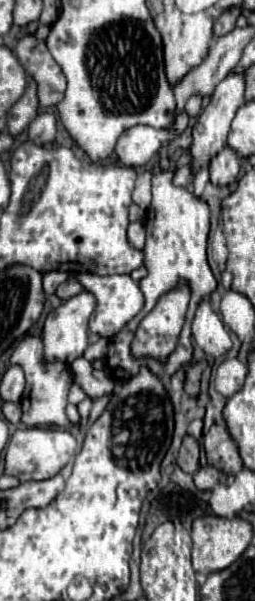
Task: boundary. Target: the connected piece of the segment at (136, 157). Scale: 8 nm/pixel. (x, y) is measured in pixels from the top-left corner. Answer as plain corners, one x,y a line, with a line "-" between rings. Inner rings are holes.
186,112
176,114
174,124
170,128
162,130
152,130
150,126
132,126
128,128
118,144
116,144
116,154
124,166
144,166
156,156
162,148
166,148
172,140
176,140
188,126
190,116

